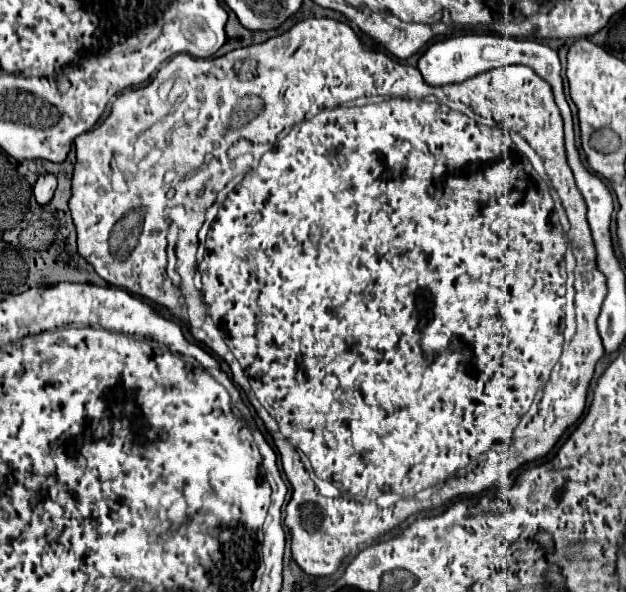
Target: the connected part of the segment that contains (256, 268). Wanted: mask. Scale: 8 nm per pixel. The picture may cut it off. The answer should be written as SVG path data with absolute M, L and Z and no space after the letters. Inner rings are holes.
M307 18L307 20L297 22L293 28L289 28L287 32L283 32L283 34L279 34L279 36L273 36L273 38L261 42L261 44L251 44L251 46L247 46L247 48L239 48L239 50L227 52L225 56L219 56L219 58L197 60L197 58L185 56L185 54L173 56L173 60L169 60L165 66L161 66L161 70L157 72L157 76L155 76L147 86L135 88L135 90L127 90L125 94L121 94L121 96L113 102L113 110L111 110L111 114L105 118L105 122L103 122L101 126L97 126L95 130L81 134L81 136L75 140L75 146L77 146L77 162L75 162L75 172L73 172L73 196L71 196L71 200L69 200L69 210L71 210L71 216L73 216L75 228L77 228L77 248L79 248L79 254L81 254L89 264L93 264L95 272L97 272L107 284L111 284L111 286L119 286L119 288L123 288L123 290L127 290L127 292L131 292L131 294L143 296L143 298L147 298L147 300L151 300L151 302L157 302L157 304L165 306L175 318L179 317L181 310L179 304L181 292L179 292L178 288L193 289L193 281L197 274L197 269L201 274L203 284L201 292L206 305L207 314L211 316L213 322L215 322L215 326L223 332L223 338L213 340L205 334L205 330L201 329L201 325L205 322L207 316L205 308L203 309L203 314L193 320L195 321L193 322L195 326L191 328L190 333L195 336L195 340L207 344L215 354L219 354L219 356L231 366L231 370L233 370L233 382L239 384L239 386L245 390L249 402L255 406L259 418L265 422L267 432L273 436L273 442L275 442L275 446L277 446L277 450L279 450L279 454L281 454L283 470L285 470L287 480L291 482L291 488L293 488L293 496L291 496L291 500L289 500L289 504L287 504L287 518L285 518L285 524L289 526L289 532L291 532L291 552L293 552L293 560L301 566L303 572L307 572L307 574L311 574L311 576L329 576L329 574L333 574L333 572L341 566L341 562L343 562L345 556L357 554L361 548L369 546L375 538L379 538L379 536L383 536L385 532L389 532L391 528L399 526L407 516L421 511L428 511L432 509L433 506L437 506L437 504L441 506L441 504L445 504L445 502L449 502L451 498L461 496L461 494L477 494L477 492L483 492L483 490L491 488L493 484L497 484L499 488L507 488L507 486L509 486L507 482L509 482L509 476L511 476L513 470L517 470L517 468L519 468L521 464L525 464L525 462L531 462L531 460L537 460L537 458L545 456L545 454L555 446L555 442L561 438L561 434L563 434L571 424L575 424L577 418L583 414L583 410L585 410L585 398L587 398L587 388L589 388L589 382L591 382L591 378L593 378L595 364L599 362L599 358L601 358L603 352L605 352L605 350L603 350L603 344L601 344L601 338L599 338L599 334L597 334L595 320L597 320L597 316L599 316L599 310L601 310L603 298L605 298L605 294L607 294L607 288L605 288L605 276L603 276L601 272L597 272L597 266L595 266L595 248L593 248L591 230L589 230L589 224L587 224L587 218L585 218L585 204L583 204L583 198L581 198L577 186L575 186L571 168L567 166L565 148L563 148L563 120L561 120L561 116L559 116L559 108L557 108L557 104L555 104L555 100L553 100L553 92L551 92L549 84L547 84L545 80L541 80L541 76L537 76L529 66L521 66L521 64L503 66L503 68L497 68L497 70L481 72L481 76L473 76L473 80L465 80L465 84L447 84L447 86L433 87L429 86L429 84L423 80L421 72L419 72L417 68L407 66L407 64L401 64L399 60L391 58L389 54L385 54L385 52L381 52L381 50L377 50L377 48L367 46L367 44L351 30L351 26L347 26L347 24L343 24L343 22L337 22L337 20L331 20L331 18ZM255 96L261 100L261 102L259 102L259 108L257 108L257 106L245 106L245 100L255 98ZM198 246L200 247L198 254L203 256L203 259L199 263L197 263L196 259ZM174 268L176 268L180 276L179 286L175 286L168 277L173 276Z

